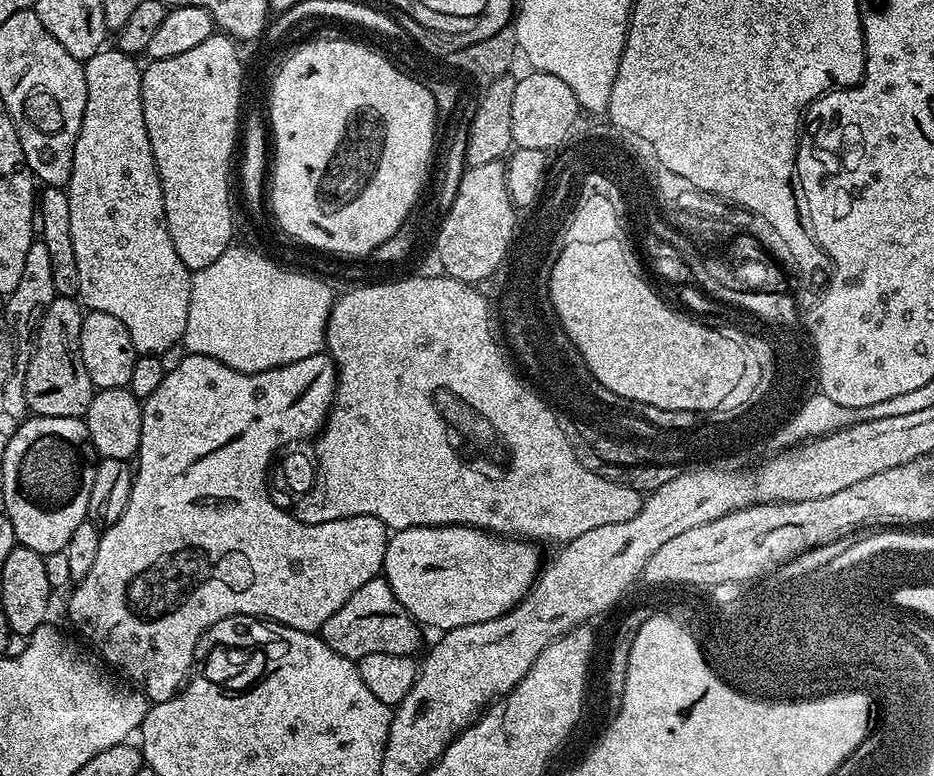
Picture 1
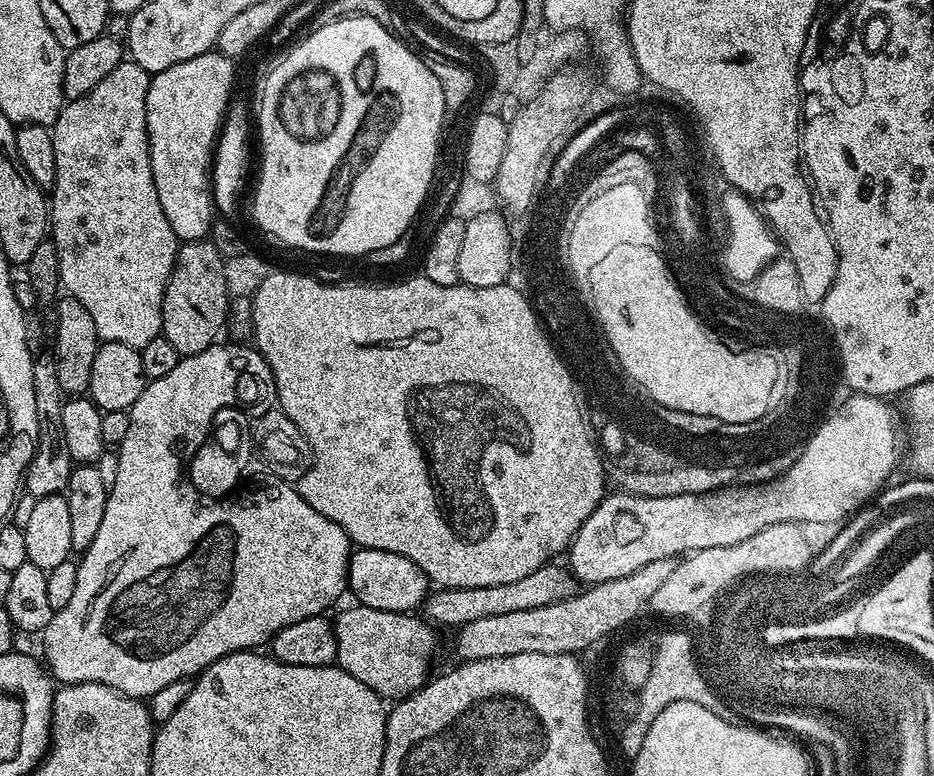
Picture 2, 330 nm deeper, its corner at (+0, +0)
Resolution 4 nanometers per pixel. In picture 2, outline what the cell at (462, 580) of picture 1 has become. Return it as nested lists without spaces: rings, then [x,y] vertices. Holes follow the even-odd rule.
[[[357,547],[348,562],[349,593],[353,592],[355,603],[365,604],[374,610],[411,613],[423,605],[430,592],[430,581],[410,558],[390,554],[386,550]]]

